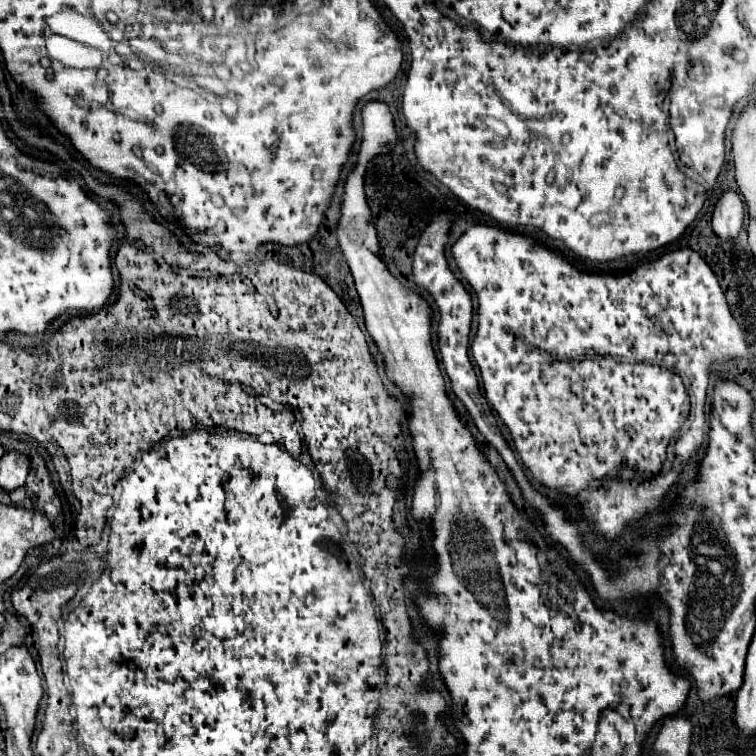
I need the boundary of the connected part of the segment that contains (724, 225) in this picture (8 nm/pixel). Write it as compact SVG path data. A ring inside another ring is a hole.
M726 190L716 202L712 212L714 232L724 240L734 238L742 228L742 218L744 218L744 204L740 196L734 190Z

